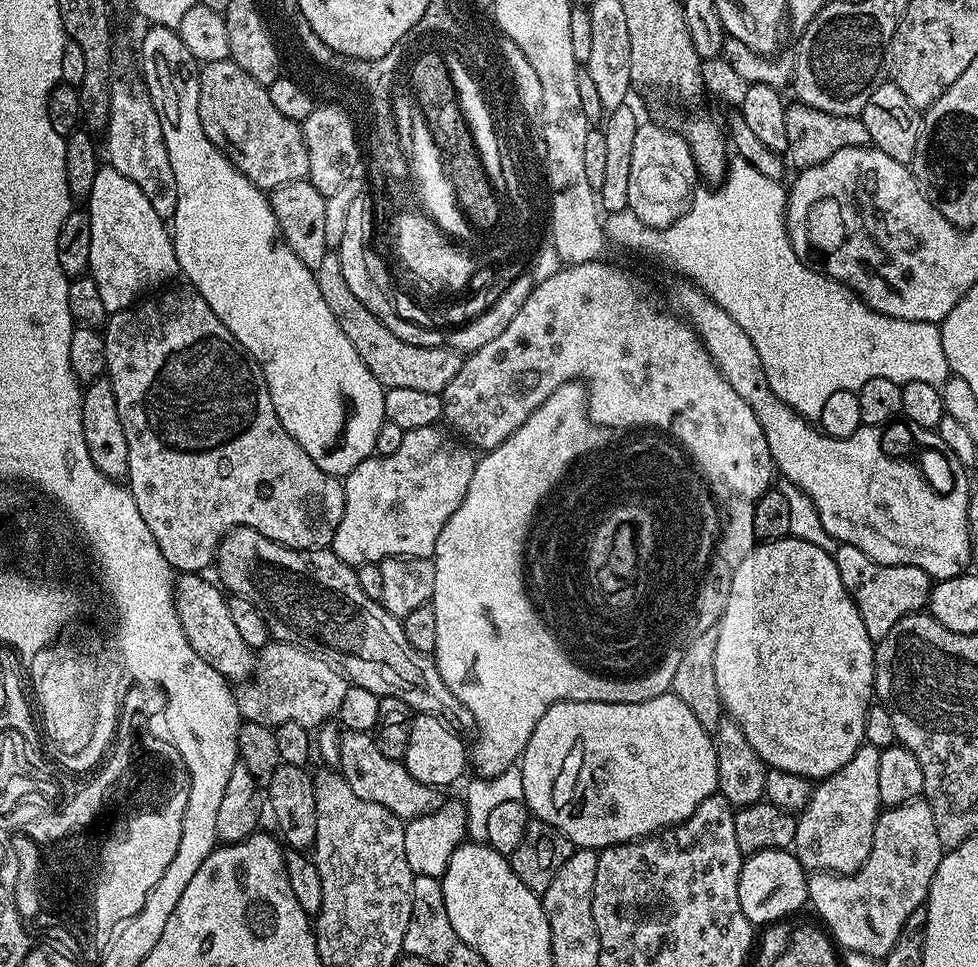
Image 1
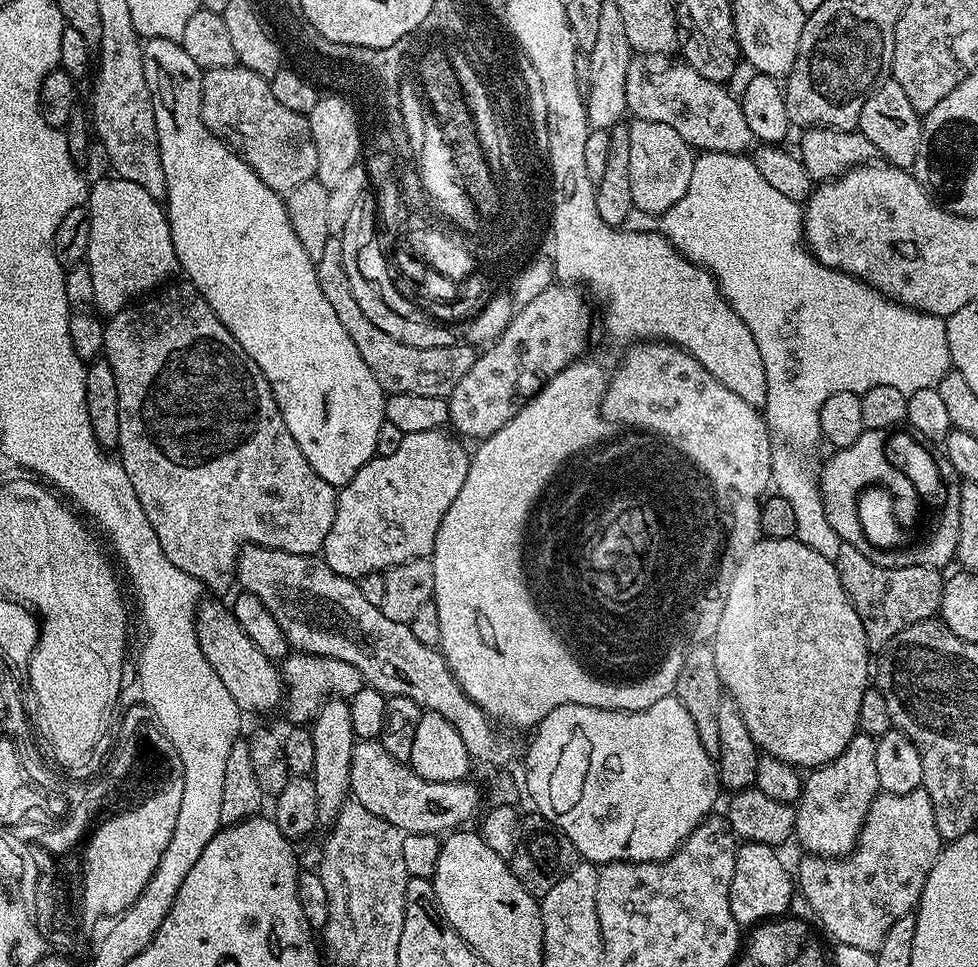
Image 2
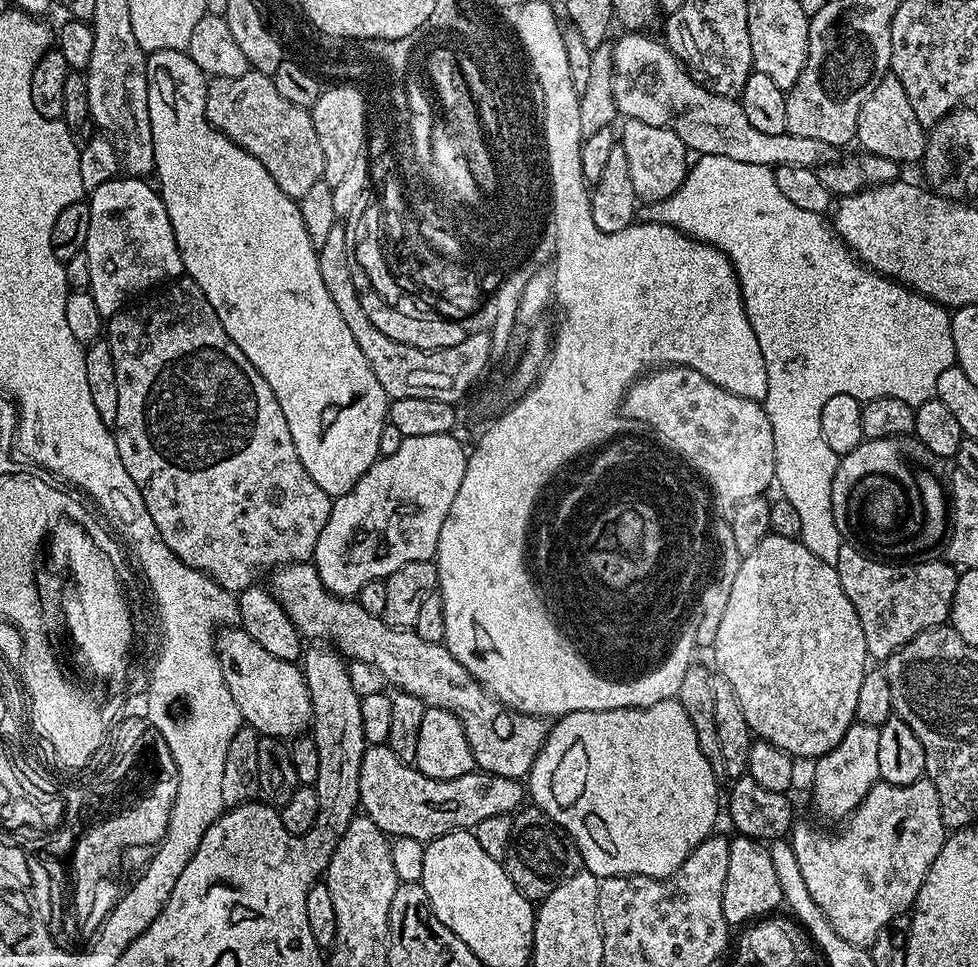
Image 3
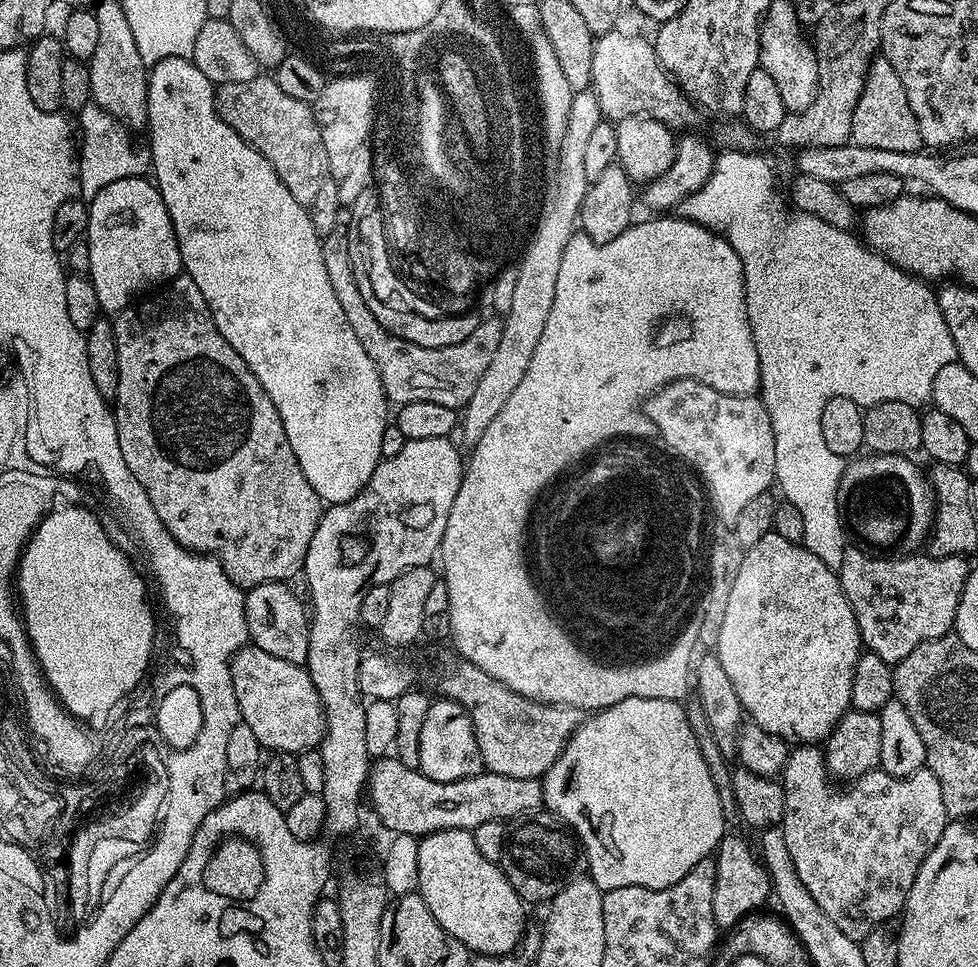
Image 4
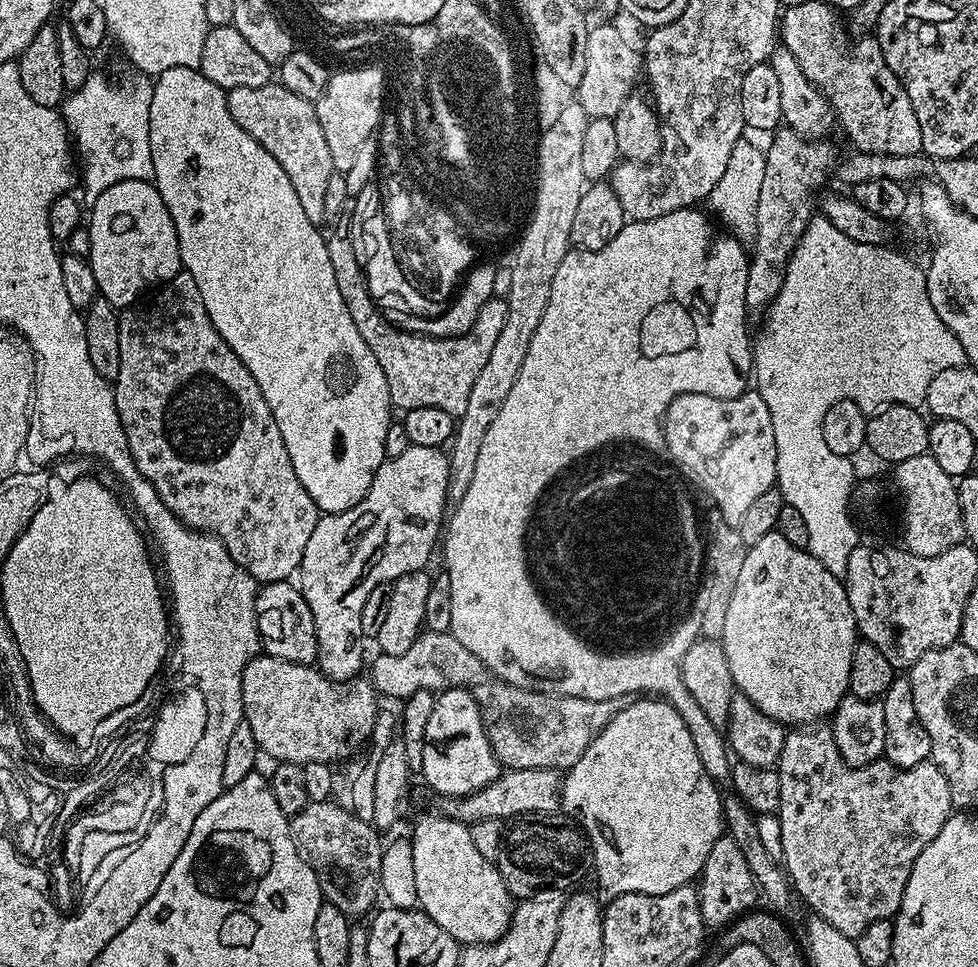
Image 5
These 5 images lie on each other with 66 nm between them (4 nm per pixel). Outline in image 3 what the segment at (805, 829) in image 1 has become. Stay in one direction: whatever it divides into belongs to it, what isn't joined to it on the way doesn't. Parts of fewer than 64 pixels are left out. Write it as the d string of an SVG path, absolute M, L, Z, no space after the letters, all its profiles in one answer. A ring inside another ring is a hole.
M853 722L850 730L846 730L846 734L842 734L842 742L838 742L838 746L834 746L834 750L830 750L825 756L819 757L815 761L816 769L812 772L812 804L822 819L837 820L837 822L847 820L853 810L862 802L862 798L866 798L868 791L880 780L880 771L878 770L879 733L879 728Z

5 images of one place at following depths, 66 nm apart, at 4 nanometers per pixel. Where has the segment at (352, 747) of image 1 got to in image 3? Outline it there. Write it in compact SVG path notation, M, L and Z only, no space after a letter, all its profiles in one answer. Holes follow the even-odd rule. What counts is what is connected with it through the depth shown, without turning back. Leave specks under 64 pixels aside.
M387 744L365 747L362 754L362 774L358 774L358 790L363 815L371 818L374 826L381 828L390 838L414 838L421 842L436 840L442 834L475 830L478 822L483 822L486 818L494 818L494 814L507 816L515 813L525 803L523 800L526 800L526 788L521 781L479 770L462 774L462 778L449 780L430 778L413 765L394 758L394 750L390 750Z

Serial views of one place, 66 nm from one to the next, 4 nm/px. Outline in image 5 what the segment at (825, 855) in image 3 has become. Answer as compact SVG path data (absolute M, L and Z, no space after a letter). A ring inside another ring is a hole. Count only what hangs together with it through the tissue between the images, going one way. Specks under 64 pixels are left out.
M828 726L793 727L787 733L785 745L782 746L780 760L775 764L775 769L782 782L778 809L782 826L782 867L788 873L795 895L799 899L801 896L812 907L811 911L815 915L830 922L830 926L842 930L842 934L853 938L860 936L862 930L866 930L866 926L870 926L870 922L892 920L896 911L902 906L902 894L906 894L906 882L910 882L910 870L914 870L914 862L918 862L918 854L922 854L922 850L926 850L926 846L930 846L930 842L934 842L934 838L938 838L938 830L942 830L942 826L946 826L948 819L954 815L950 798L950 782L946 782L946 774L942 774L942 770L938 770L938 766L931 762L909 768L899 768L883 758L852 768L844 761L842 754L838 754L834 734L831 727Z

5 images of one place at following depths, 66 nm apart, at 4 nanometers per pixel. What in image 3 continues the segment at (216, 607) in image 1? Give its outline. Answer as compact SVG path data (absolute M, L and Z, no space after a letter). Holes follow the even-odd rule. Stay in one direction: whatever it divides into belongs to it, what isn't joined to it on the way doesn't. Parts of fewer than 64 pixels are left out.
M239 626L221 627L219 631L217 631L214 639L216 642L216 657L222 666L222 678L226 678L226 690L230 690L230 695L234 697L234 706L238 706L240 719L245 725L247 725L247 727L253 728L255 732L259 732L261 736L275 736L277 738L295 738L309 731L310 725L314 720L314 702L308 693L308 683L304 681L303 671L301 671L293 661L274 658L274 654L269 654L267 650L262 650L262 646L258 646L258 642L254 642L254 638L250 638L250 634L246 634L243 628Z

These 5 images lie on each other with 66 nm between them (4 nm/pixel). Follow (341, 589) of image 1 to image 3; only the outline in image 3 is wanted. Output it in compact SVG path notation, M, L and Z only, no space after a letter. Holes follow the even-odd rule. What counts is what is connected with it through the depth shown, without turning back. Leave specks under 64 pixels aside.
M305 562L302 564L281 564L271 573L272 576L266 581L266 587L272 597L282 606L282 610L294 622L294 626L300 631L301 637L308 642L323 642L331 646L349 661L361 660L374 666L384 675L385 681L393 689L414 694L421 702L430 708L441 708L452 712L458 722L462 722L462 730L466 734L466 742L470 742L470 750L474 754L476 768L481 772L498 774L502 778L523 781L528 771L534 766L534 760L542 750L544 740L548 737L549 725L539 716L531 716L528 712L516 712L513 708L507 708L501 700L491 696L450 654L450 650L443 644L434 642L422 642L414 630L407 628L391 628L389 624L379 616L366 614L362 606L355 599L341 598L334 595L318 578L318 570L315 563Z

